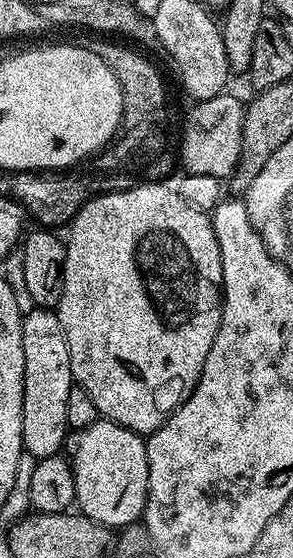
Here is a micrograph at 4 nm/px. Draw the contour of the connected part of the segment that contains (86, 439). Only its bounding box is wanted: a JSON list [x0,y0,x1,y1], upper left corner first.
[65,417,149,529]

